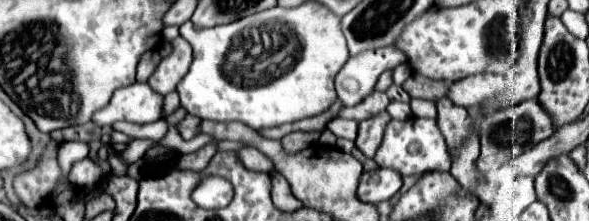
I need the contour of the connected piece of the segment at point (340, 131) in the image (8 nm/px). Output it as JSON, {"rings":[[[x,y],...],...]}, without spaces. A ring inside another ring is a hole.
{"rings":[[[335,117],[333,121],[327,123],[327,129],[333,131],[337,137],[345,137],[345,139],[351,139],[351,141],[357,137],[357,121],[351,121],[351,119]]]}

